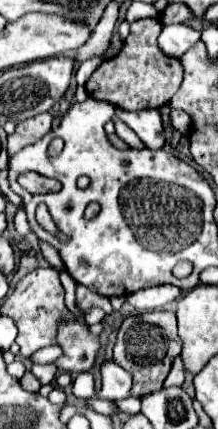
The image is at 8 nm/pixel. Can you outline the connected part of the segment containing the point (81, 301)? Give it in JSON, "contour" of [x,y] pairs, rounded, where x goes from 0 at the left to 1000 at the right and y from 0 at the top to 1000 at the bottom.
{"contour":[[[349,662],[349,713],[367,718],[376,732],[422,713],[468,718],[486,732],[514,732],[514,713],[505,713],[505,699],[486,690],[459,690],[459,685],[440,685],[367,662]]]}

